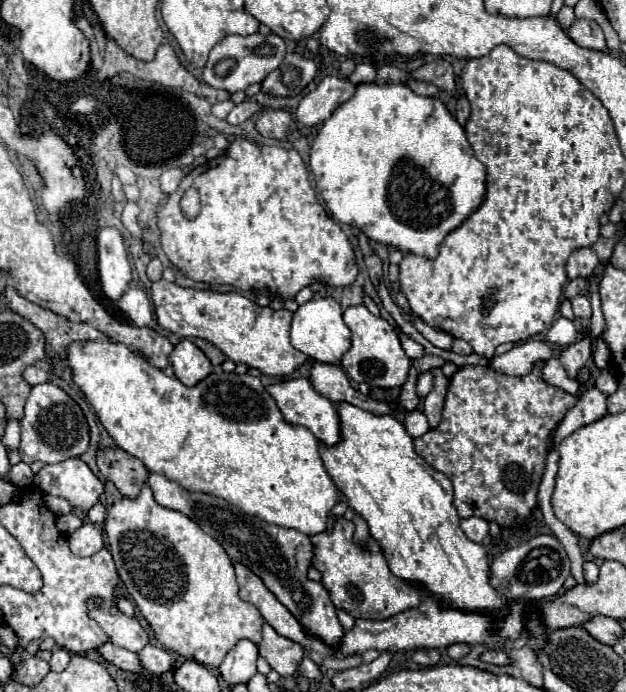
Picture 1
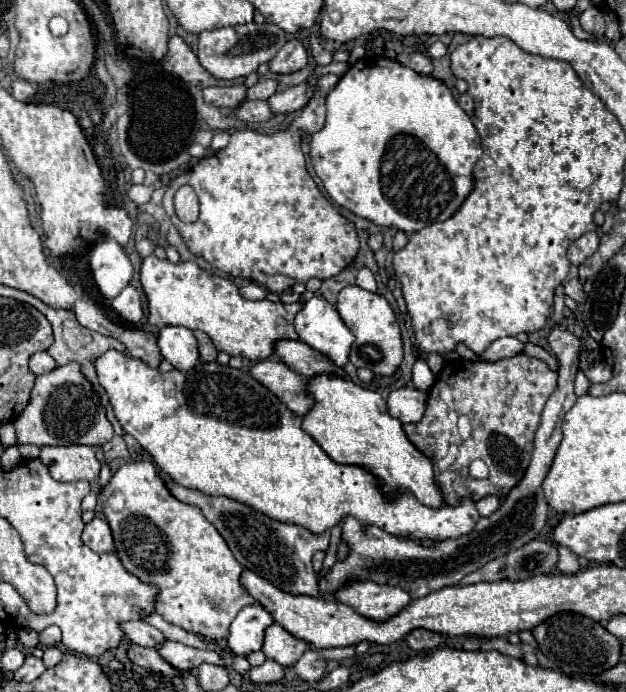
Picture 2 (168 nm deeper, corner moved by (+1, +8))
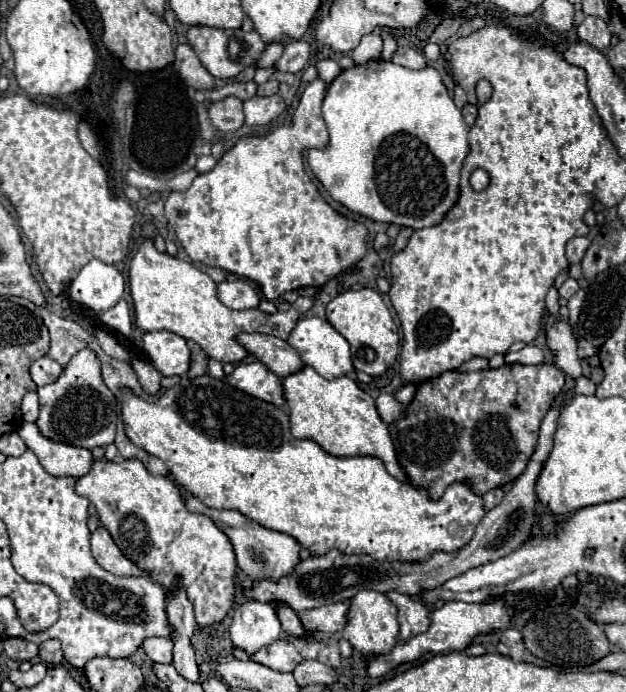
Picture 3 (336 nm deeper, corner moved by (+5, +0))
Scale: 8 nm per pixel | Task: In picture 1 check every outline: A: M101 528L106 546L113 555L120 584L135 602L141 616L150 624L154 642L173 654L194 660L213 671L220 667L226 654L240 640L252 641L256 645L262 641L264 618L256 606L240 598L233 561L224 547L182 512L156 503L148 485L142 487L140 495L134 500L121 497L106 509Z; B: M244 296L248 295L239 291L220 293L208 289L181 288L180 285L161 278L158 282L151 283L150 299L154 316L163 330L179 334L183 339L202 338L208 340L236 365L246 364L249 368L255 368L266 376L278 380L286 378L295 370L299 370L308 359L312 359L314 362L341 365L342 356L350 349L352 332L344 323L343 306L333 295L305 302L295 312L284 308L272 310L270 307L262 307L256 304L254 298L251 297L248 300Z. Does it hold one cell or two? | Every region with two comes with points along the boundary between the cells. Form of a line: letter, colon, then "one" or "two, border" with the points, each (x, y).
A: one
B: two, border (293, 312), (289, 328), (289, 340), (309, 358)

